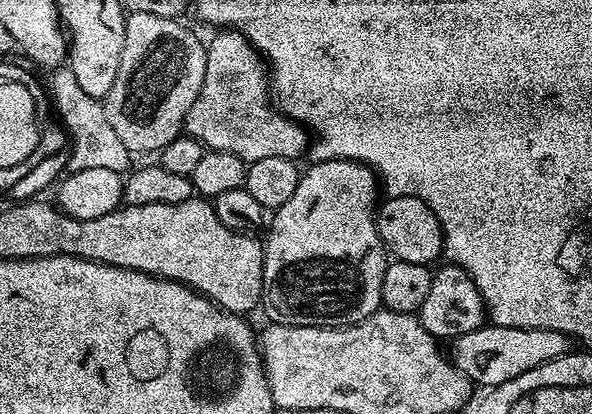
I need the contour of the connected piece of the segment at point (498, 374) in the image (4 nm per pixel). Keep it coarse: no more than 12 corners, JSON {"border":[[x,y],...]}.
{"border":[[491,323],[453,340],[456,369],[500,387],[572,350],[565,333]]}

